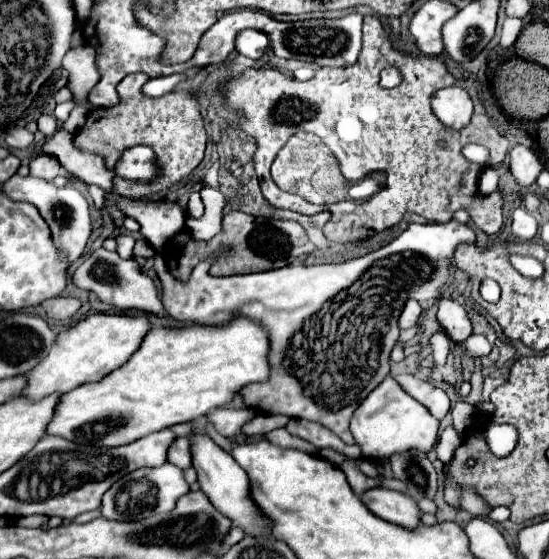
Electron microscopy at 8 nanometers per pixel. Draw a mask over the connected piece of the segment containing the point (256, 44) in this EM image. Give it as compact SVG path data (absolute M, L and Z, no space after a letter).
M243 30L237 36L237 52L241 52L243 56L257 60L265 54L267 46L269 46L269 38L259 30Z

